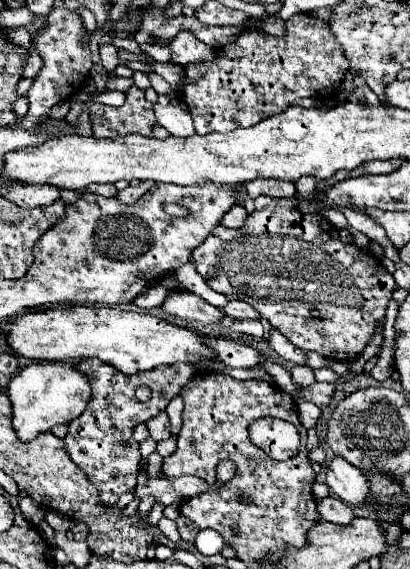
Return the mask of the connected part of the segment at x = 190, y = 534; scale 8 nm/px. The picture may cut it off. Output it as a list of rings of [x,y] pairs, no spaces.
[[[178,516],[176,518],[176,526],[178,526],[178,532],[180,532],[180,538],[182,540],[186,540],[186,542],[194,542],[194,538],[196,538],[196,534],[200,532],[186,516]]]

